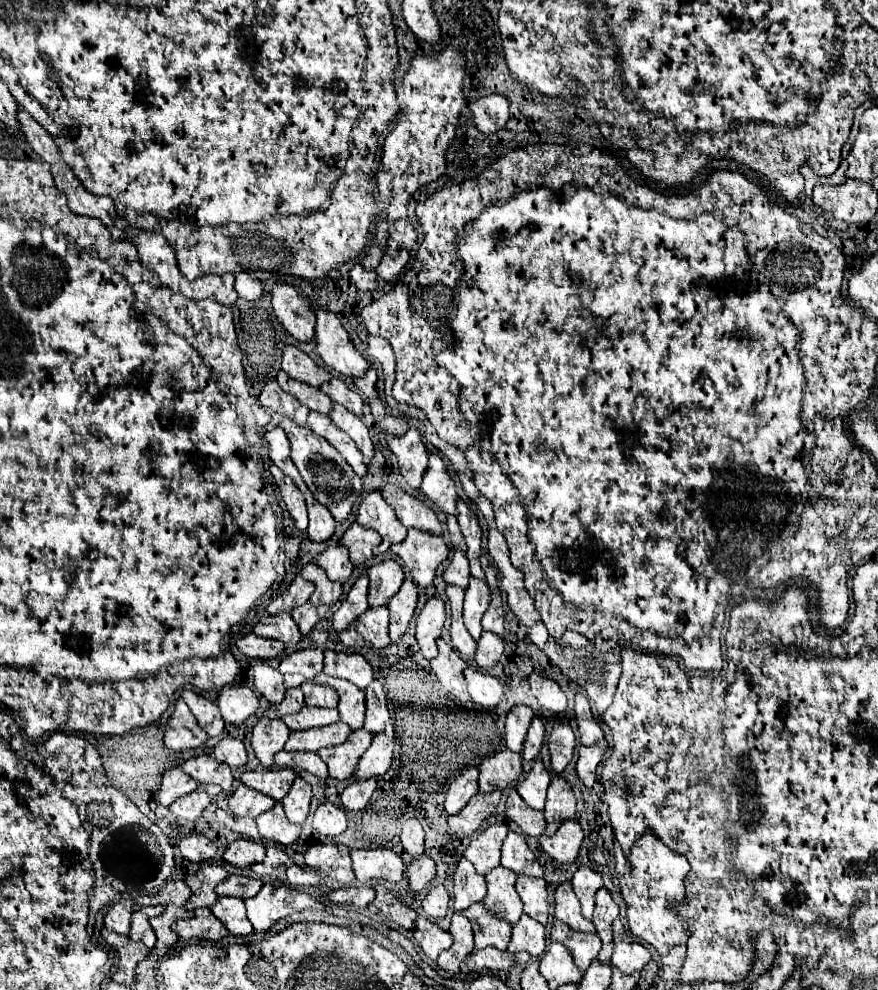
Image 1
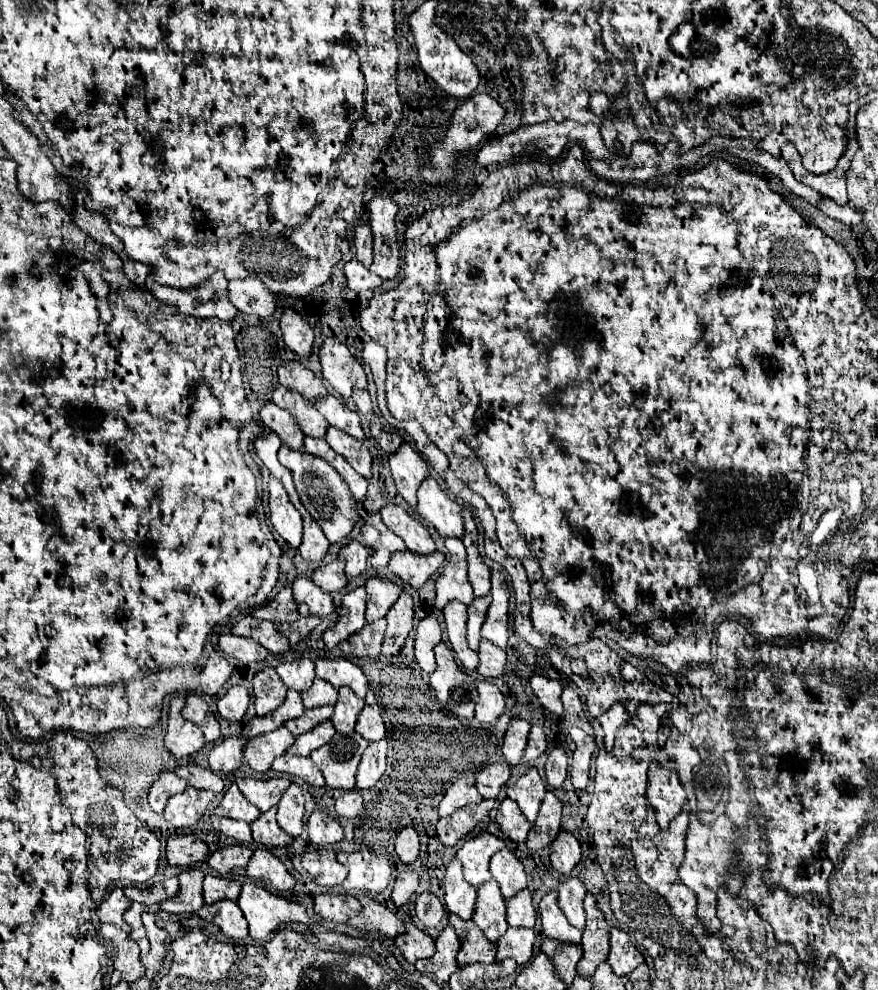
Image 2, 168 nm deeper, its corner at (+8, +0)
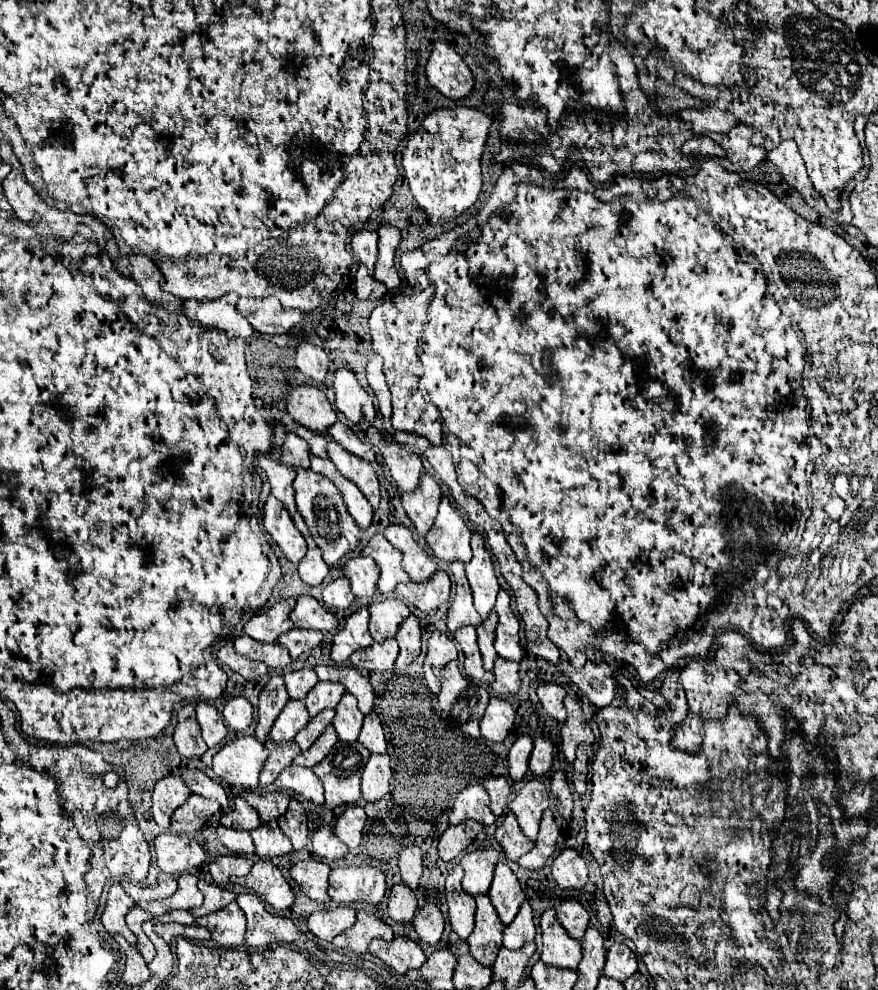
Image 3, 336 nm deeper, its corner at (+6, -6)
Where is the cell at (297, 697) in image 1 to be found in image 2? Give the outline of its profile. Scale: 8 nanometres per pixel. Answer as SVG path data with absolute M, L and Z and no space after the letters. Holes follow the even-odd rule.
M289 689L287 693L287 699L283 701L281 707L277 707L273 713L271 713L271 721L273 721L273 727L281 727L285 721L289 719L295 719L303 713L303 701L301 701L301 693L299 691L293 691Z

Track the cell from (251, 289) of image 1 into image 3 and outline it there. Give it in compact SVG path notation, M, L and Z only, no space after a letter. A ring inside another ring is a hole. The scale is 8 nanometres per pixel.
M265 297L261 301L243 299L237 305L237 311L245 315L245 319L253 325L253 329L261 333L277 333L277 331L287 333L303 317L303 311L297 311L297 309L283 311L283 307L279 305L279 299L275 297Z

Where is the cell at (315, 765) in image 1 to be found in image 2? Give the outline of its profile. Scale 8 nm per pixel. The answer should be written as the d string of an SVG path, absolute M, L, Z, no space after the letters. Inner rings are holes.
M283 755L281 759L277 759L277 765L281 765L279 773L303 779L305 783L309 783L313 787L325 787L325 779L323 779L321 771L315 767L315 763L311 763L309 757Z

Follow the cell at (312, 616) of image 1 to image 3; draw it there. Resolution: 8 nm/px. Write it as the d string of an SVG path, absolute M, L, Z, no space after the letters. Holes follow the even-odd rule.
M293 629L293 631L289 631L277 639L279 645L289 649L293 659L297 659L301 653L317 647L321 641L323 641L321 631L305 631L305 629Z

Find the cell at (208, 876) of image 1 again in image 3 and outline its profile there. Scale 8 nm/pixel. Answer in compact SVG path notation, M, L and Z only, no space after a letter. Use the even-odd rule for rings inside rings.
M185 873L179 877L179 889L175 895L171 895L165 901L157 901L157 903L149 903L153 905L153 915L165 915L169 911L175 909L185 909L191 911L195 907L203 905L203 893L197 887L197 877L191 873Z

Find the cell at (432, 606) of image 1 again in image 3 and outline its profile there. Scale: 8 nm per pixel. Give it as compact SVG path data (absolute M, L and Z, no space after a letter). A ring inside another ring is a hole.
M433 631L429 635L429 641L427 641L427 655L425 655L425 661L423 661L423 671L427 673L427 677L431 679L433 677L433 687L439 685L439 679L437 679L437 669L443 669L451 659L457 659L457 649L455 649L455 643L441 631Z

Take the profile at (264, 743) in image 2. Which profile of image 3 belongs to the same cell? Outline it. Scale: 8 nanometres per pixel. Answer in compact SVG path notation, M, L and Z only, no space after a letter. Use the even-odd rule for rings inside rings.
M267 741L265 743L267 751L269 751L269 757L263 765L263 771L261 771L261 777L259 777L259 785L265 787L265 785L271 785L277 775L291 765L291 761L301 753L299 745L295 741L289 741L289 743L275 743L275 741Z

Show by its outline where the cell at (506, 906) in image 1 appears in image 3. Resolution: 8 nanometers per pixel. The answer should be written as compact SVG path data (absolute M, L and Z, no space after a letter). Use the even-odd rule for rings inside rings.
M477 895L477 913L475 913L475 929L469 935L469 951L481 965L493 965L497 957L497 949L501 947L505 925L497 917L489 895Z

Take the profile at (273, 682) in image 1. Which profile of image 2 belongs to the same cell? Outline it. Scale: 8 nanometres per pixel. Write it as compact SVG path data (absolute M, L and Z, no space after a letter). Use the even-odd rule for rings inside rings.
M267 667L259 671L253 679L253 695L255 695L257 715L259 717L269 715L283 703L287 695L287 685L281 681L281 677L273 667Z

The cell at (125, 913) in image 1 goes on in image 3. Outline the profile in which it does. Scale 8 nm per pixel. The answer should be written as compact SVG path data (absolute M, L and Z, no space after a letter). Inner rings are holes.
M115 883L109 889L107 905L101 915L101 923L107 929L107 933L121 933L131 945L135 945L137 937L125 925L125 915L129 913L131 907L133 907L133 899L123 891L123 887L119 883Z

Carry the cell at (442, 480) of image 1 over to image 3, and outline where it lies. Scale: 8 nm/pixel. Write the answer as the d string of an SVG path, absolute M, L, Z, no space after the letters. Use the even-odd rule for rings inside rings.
M443 495L435 523L431 531L425 535L425 541L433 549L433 555L447 563L457 559L467 563L471 559L471 547L469 547L471 535L473 531L467 527L465 519L461 519L453 503Z

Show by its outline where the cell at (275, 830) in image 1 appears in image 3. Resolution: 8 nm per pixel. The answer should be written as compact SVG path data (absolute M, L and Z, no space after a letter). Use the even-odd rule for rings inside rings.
M269 821L259 825L255 831L251 831L253 843L255 843L255 853L261 859L269 859L269 857L279 857L285 853L291 853L291 841L281 833L277 821Z

